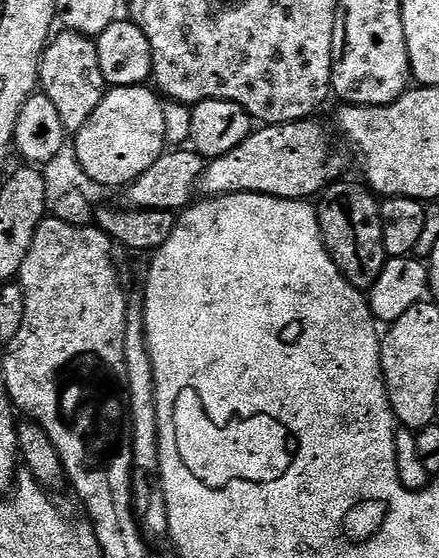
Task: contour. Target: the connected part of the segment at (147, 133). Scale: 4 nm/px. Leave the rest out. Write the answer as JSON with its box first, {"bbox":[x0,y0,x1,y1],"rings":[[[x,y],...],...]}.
{"bbox":[75,85,166,187],"rings":[[[118,85],[106,92],[95,115],[75,134],[79,163],[91,181],[112,187],[127,187],[155,159],[166,152],[165,105],[152,88],[145,85]]]}

